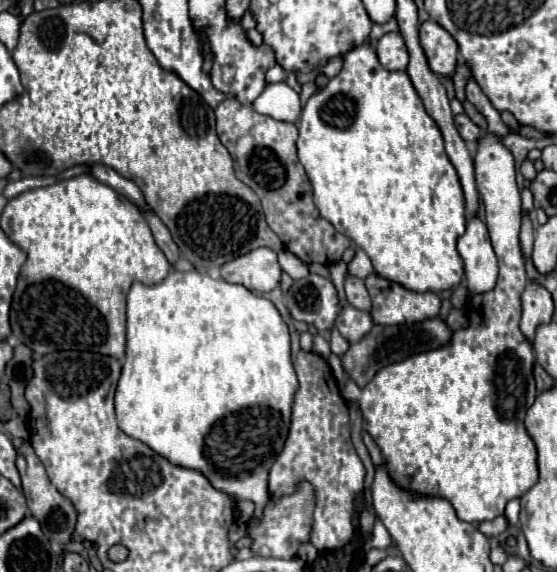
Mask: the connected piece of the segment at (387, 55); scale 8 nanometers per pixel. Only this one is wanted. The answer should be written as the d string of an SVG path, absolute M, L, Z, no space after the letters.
M398 32L384 34L378 40L376 54L386 70L406 70L406 66L408 66L408 50Z

